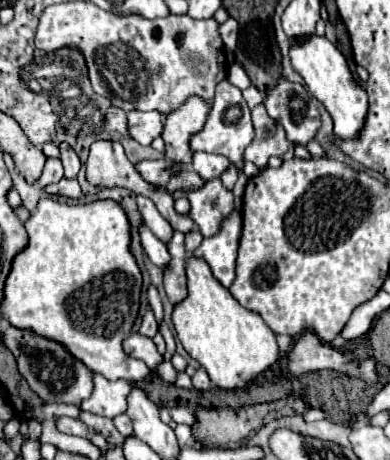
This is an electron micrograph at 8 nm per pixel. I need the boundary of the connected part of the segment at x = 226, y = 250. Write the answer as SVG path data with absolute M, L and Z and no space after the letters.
M235 210L225 222L219 234L211 238L203 238L203 244L193 252L193 256L203 258L213 276L229 288L235 280L235 260L237 260L237 248L241 238L241 214Z

